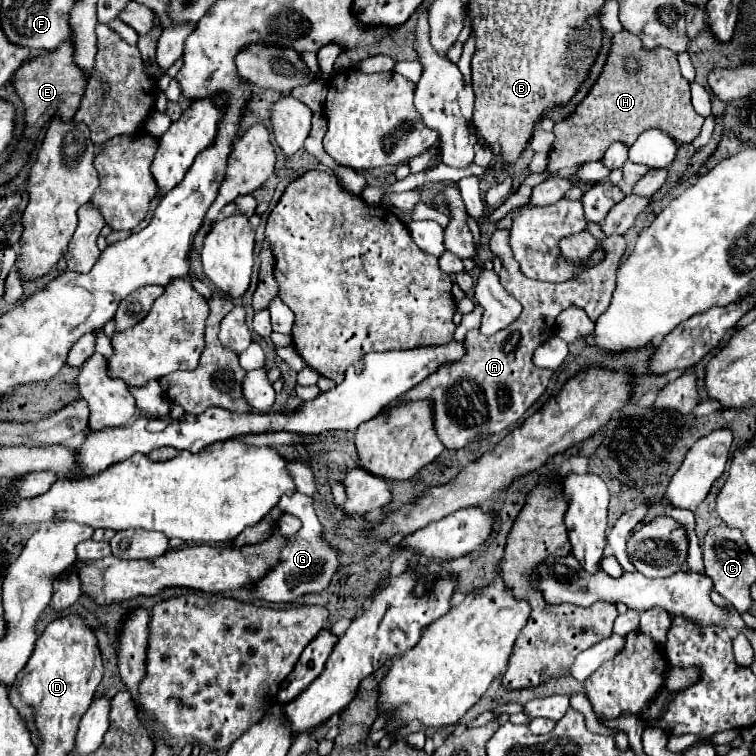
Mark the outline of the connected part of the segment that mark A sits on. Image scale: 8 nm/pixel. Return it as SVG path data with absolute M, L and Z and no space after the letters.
M495 231L491 237L491 251L503 259L503 269L499 273L499 281L507 293L511 293L519 303L523 305L521 315L517 321L513 321L509 327L501 329L499 333L485 337L479 329L473 329L465 335L465 355L457 361L443 363L435 373L425 377L419 385L409 389L405 395L401 395L397 401L389 403L385 411L389 411L395 405L407 403L407 401L419 401L429 399L433 405L433 427L437 437L447 449L463 449L471 441L501 433L507 427L515 425L527 409L543 395L547 389L547 383L553 375L551 369L535 367L531 357L537 345L547 341L547 337L553 335L553 323L555 317L571 307L577 305L587 311L591 321L595 321L609 305L611 293L615 289L615 271L627 251L627 243L623 235L611 235L605 241L597 241L589 231L565 237L561 243L563 255L569 261L581 263L583 259L591 257L591 253L597 247L605 249L605 259L589 269L583 269L575 281L565 283L543 283L527 279L519 273L519 267L515 265L515 259L511 257L511 249L507 245L507 231Z

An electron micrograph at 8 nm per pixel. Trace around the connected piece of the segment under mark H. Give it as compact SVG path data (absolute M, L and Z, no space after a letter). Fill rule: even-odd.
M623 31L613 37L613 47L607 59L607 65L603 67L601 77L589 91L589 95L583 99L583 103L575 109L575 113L559 123L555 123L555 143L549 151L549 165L543 173L531 173L525 177L521 187L511 193L503 205L499 205L495 211L491 211L485 221L497 223L505 215L509 215L517 207L525 207L531 201L531 191L535 185L543 183L551 175L555 175L563 167L573 167L589 161L603 159L603 153L613 141L623 141L627 147L635 143L639 133L643 129L663 129L675 141L679 143L691 143L703 125L703 117L695 113L691 105L691 93L689 83L683 79L677 55L669 49L651 49L647 51L636 35ZM629 55L635 55L639 59L639 69L635 73L627 73L625 59Z

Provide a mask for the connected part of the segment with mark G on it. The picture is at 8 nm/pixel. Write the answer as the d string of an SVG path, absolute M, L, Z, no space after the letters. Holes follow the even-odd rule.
M301 493L287 495L279 501L279 509L301 519L303 527L285 543L285 547L279 553L279 561L267 571L267 575L253 583L253 597L267 603L293 603L301 595L321 593L329 587L331 577L339 569L339 549L327 541L325 529L315 515L311 497ZM321 575L327 575L327 579L323 577L323 581L315 581L321 579Z

